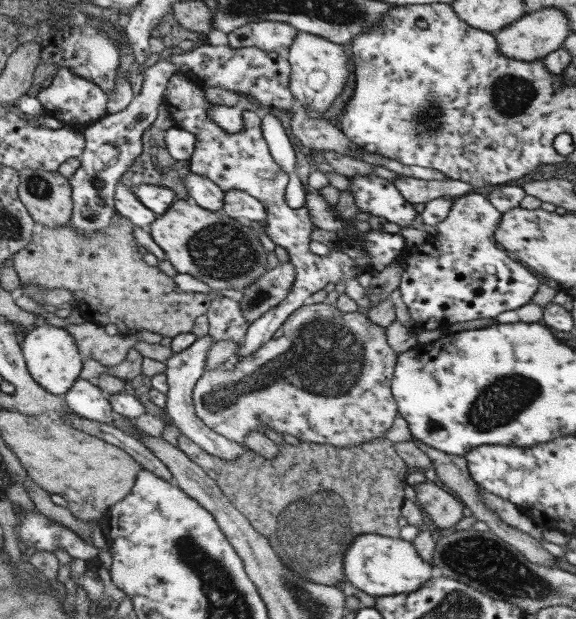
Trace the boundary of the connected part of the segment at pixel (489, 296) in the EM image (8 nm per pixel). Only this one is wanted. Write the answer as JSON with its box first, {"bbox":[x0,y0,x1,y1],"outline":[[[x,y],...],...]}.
{"bbox":[399,193,543,331],"outline":[[[467,193],[452,201],[449,214],[434,227],[437,234],[430,235],[422,245],[407,247],[407,257],[402,262],[405,265],[399,286],[401,298],[409,309],[411,319],[415,321],[416,331],[441,329],[461,322],[477,319],[495,319],[503,312],[517,310],[535,296],[543,281],[535,272],[531,272],[521,262],[513,261],[507,251],[497,247],[494,232],[503,217],[486,195]]]}

